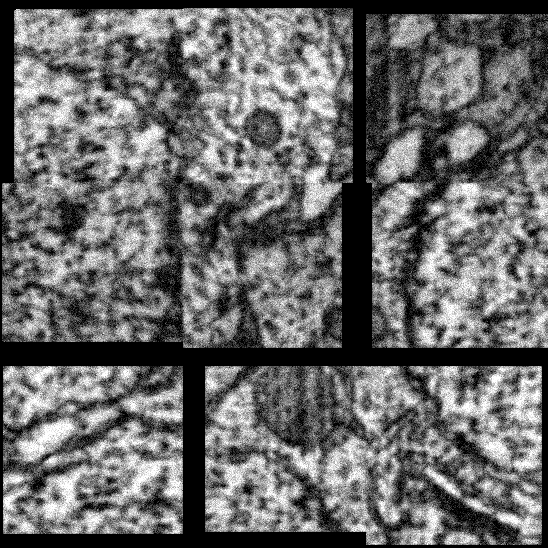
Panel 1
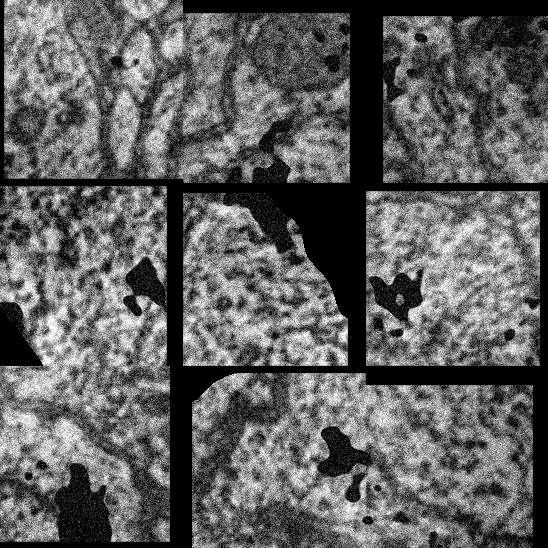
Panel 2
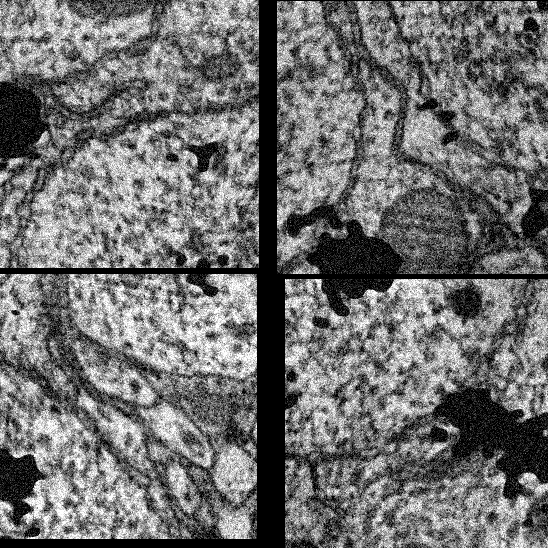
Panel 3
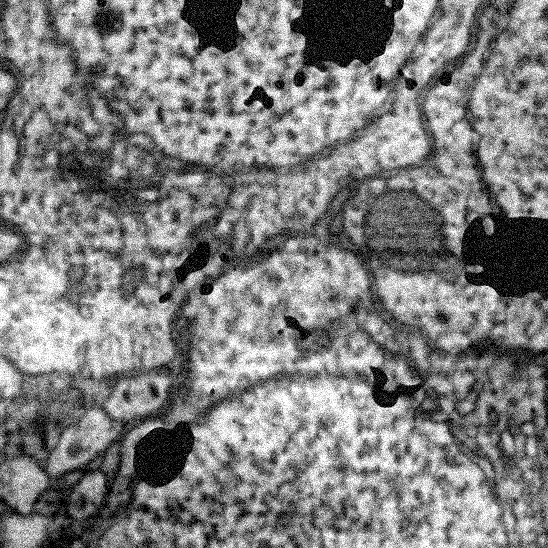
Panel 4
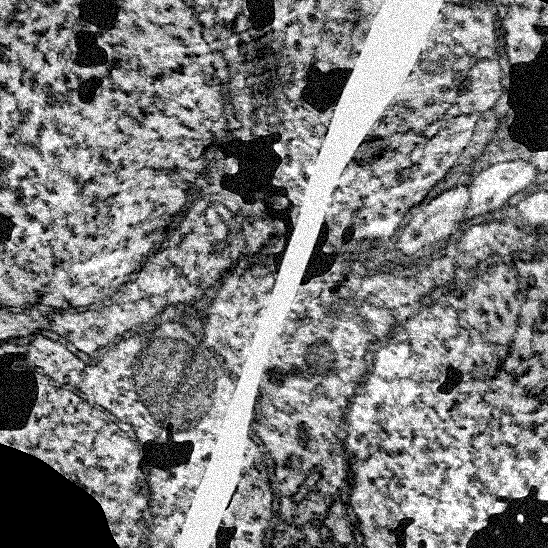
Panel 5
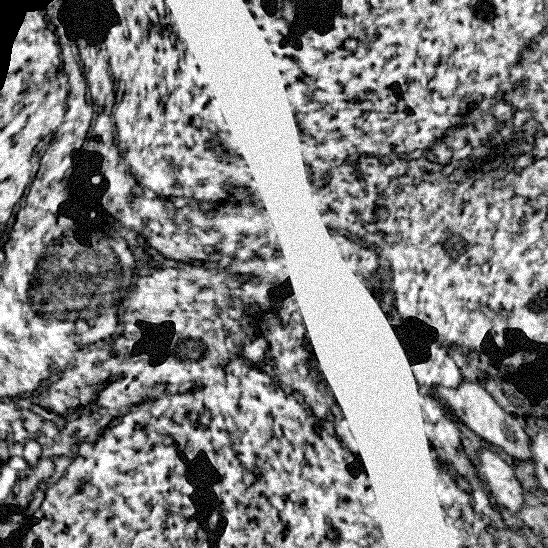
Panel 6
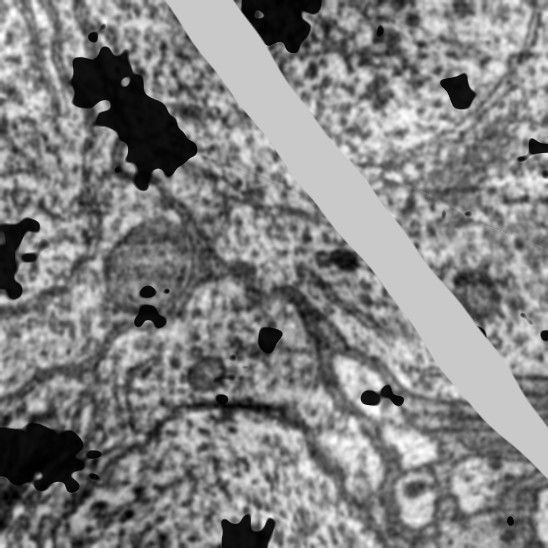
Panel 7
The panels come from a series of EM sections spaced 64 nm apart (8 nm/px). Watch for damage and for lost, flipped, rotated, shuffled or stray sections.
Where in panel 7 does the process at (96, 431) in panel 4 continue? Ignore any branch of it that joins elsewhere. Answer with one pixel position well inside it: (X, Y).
(415, 451)

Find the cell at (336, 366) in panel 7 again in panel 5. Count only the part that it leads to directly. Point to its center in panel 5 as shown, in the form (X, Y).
(442, 215)

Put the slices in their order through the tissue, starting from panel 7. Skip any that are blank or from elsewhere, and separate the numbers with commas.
7, 1, 2, 5, 6, 3, 4

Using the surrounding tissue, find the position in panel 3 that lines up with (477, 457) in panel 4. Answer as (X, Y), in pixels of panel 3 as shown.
(51, 160)

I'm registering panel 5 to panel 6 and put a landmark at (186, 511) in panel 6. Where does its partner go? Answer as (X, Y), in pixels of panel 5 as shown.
(465, 487)

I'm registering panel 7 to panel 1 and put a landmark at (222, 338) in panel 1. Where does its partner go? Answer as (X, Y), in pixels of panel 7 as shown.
(211, 230)

